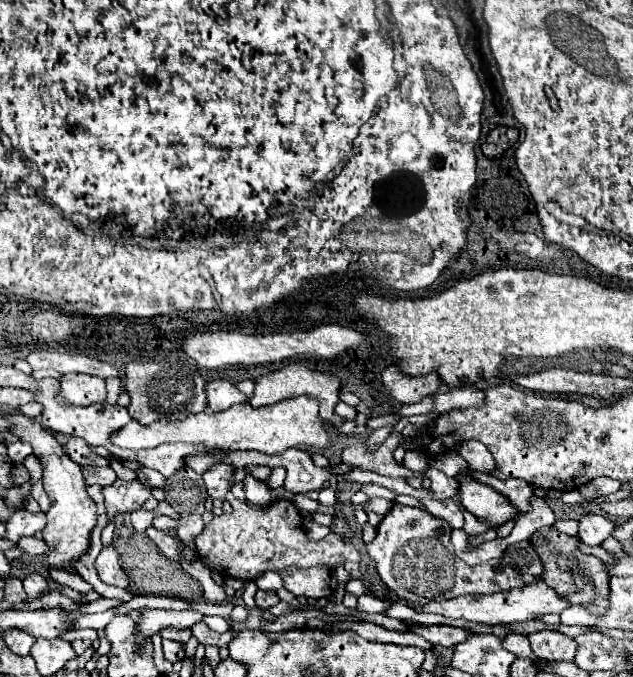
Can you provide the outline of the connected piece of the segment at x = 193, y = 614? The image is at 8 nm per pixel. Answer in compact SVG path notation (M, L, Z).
M143 609L143 617L137 623L141 635L139 639L153 637L163 627L189 627L201 621L199 611L163 611L163 609Z

